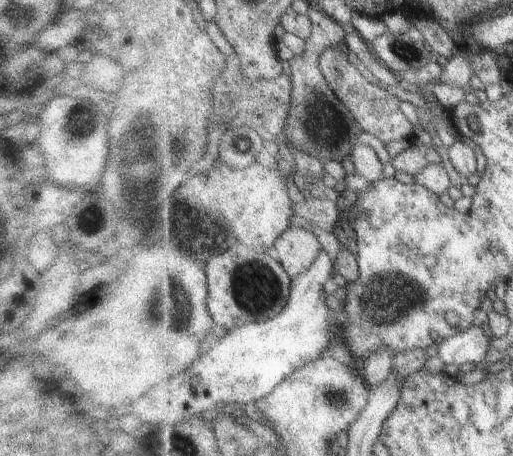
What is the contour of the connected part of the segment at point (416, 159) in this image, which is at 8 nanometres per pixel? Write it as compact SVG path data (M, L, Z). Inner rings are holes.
M412 142L408 149L396 155L390 162L395 170L416 176L428 165L442 162L442 156L435 148L426 145L416 145Z

